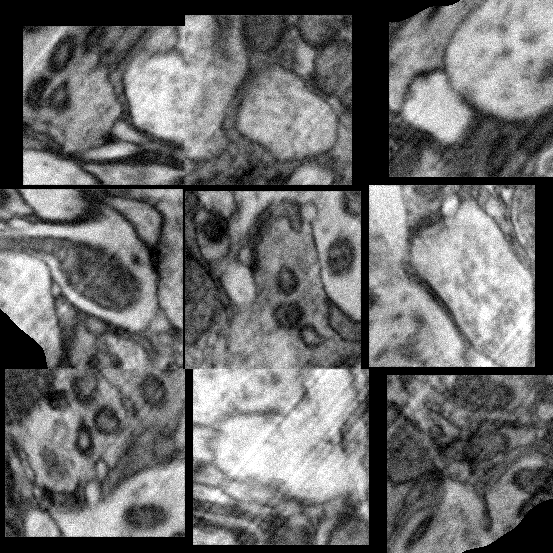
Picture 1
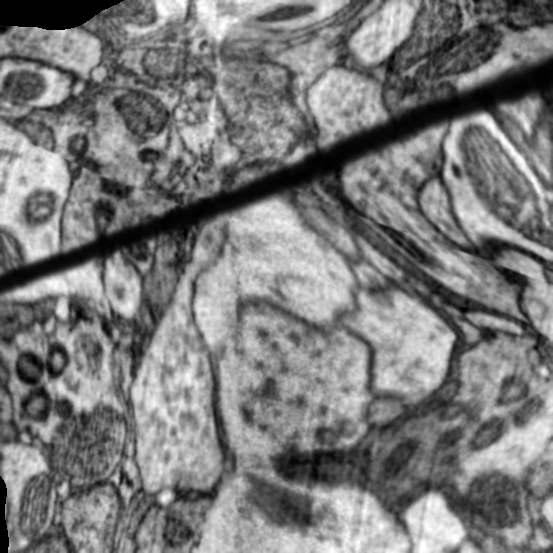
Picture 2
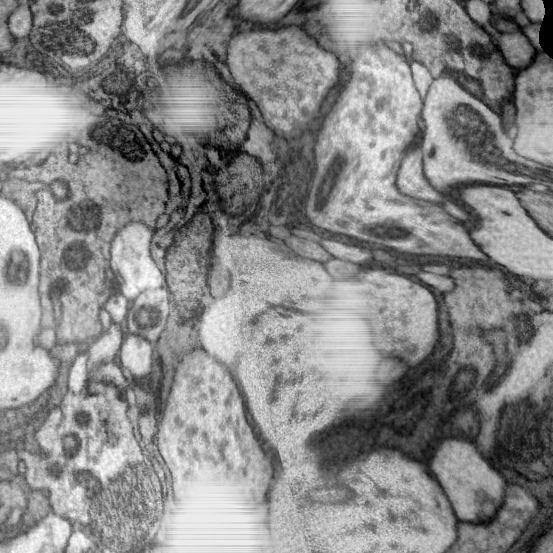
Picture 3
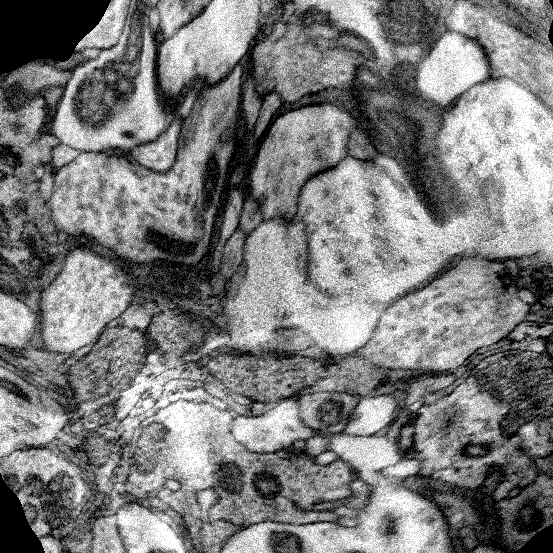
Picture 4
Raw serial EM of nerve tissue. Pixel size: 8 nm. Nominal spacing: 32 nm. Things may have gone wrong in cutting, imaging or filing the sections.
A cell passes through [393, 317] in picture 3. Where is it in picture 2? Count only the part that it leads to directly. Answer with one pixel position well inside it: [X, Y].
[414, 346]

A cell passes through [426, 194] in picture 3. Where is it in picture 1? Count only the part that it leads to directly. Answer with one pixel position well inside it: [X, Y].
[147, 222]

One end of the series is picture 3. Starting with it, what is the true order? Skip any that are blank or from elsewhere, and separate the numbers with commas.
3, 4, 1, 2

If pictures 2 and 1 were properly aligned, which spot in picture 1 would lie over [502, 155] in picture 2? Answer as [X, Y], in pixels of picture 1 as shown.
[103, 301]

